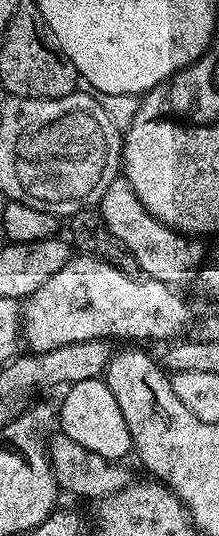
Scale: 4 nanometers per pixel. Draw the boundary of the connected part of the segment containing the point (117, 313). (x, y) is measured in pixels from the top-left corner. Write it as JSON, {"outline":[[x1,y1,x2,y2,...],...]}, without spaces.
{"outline":[[70,255,63,270,47,278,47,282,43,282,43,286,39,286,39,290,35,290,35,294,31,294,24,301,21,313,21,335,24,347,29,352,50,352,59,350,59,346,71,346,71,342,106,338,112,338,114,341,129,340,125,342,176,341,184,337,188,333,185,331,189,328,189,304,177,292,180,291,176,287,158,280,129,276,123,270,115,270,115,266,107,266,107,262,94,256]]}

